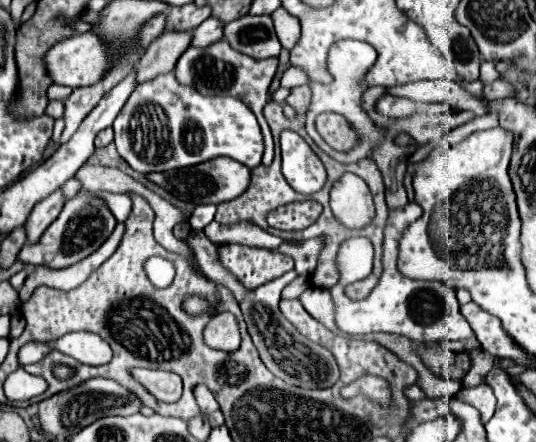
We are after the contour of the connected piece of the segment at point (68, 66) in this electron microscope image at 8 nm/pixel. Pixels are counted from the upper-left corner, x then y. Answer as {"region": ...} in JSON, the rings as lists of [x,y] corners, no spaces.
{"region":[[[82,33],[82,35],[66,37],[66,39],[58,41],[56,45],[52,45],[48,49],[48,53],[44,55],[44,65],[46,65],[50,79],[58,85],[68,85],[72,89],[82,87],[82,85],[92,85],[98,79],[102,79],[102,75],[112,65],[108,61],[112,61],[110,47],[94,33]]]}

